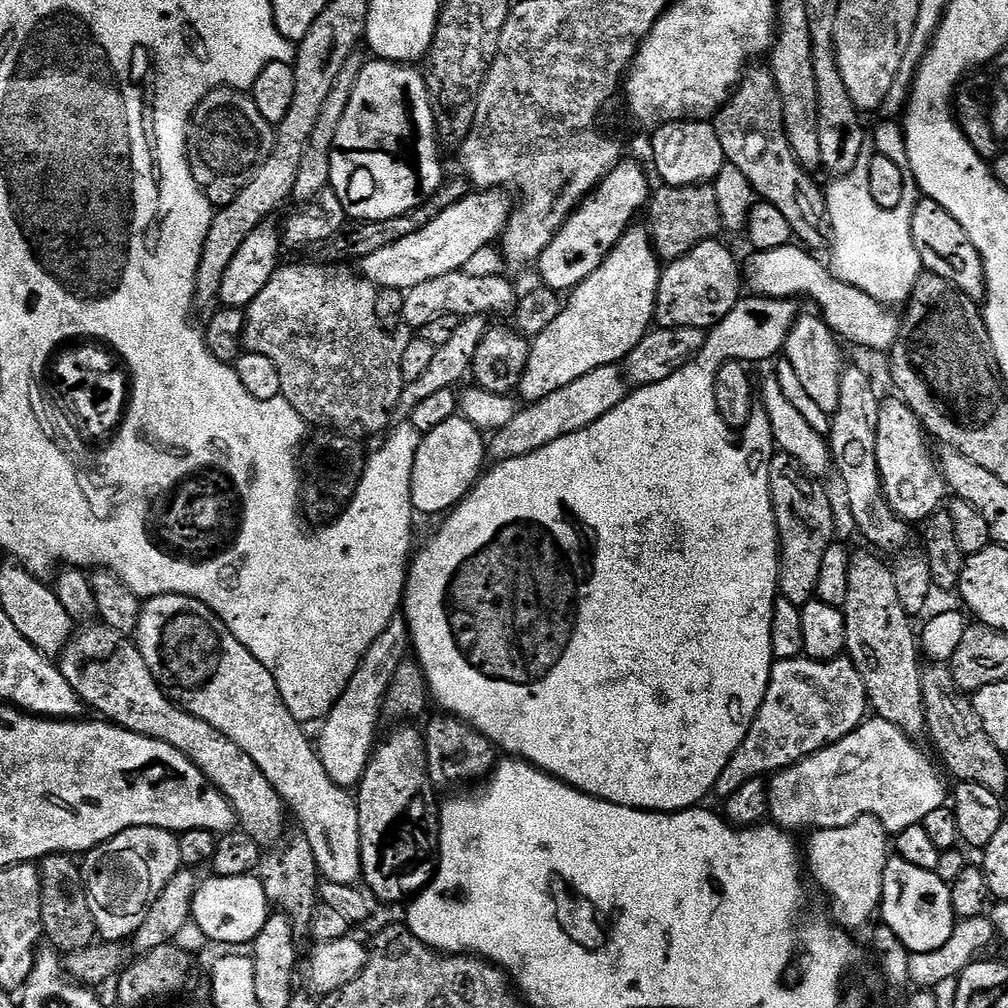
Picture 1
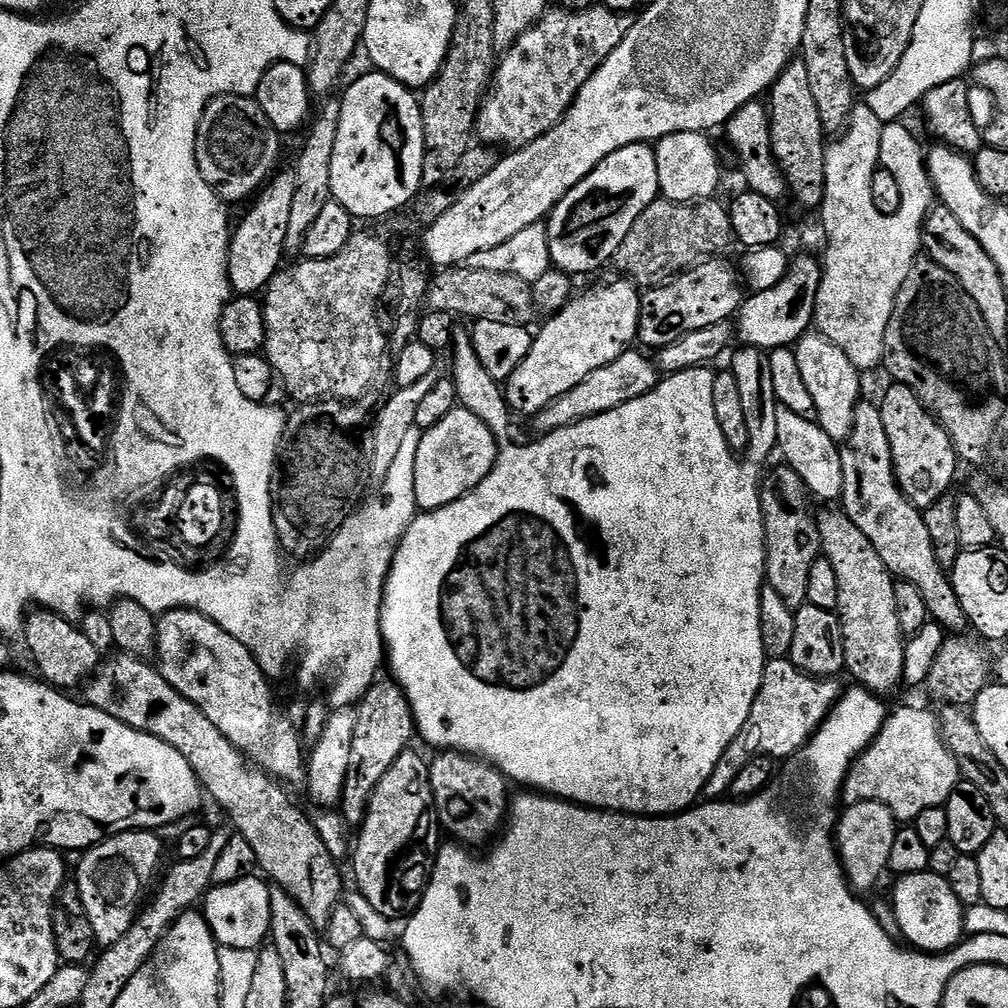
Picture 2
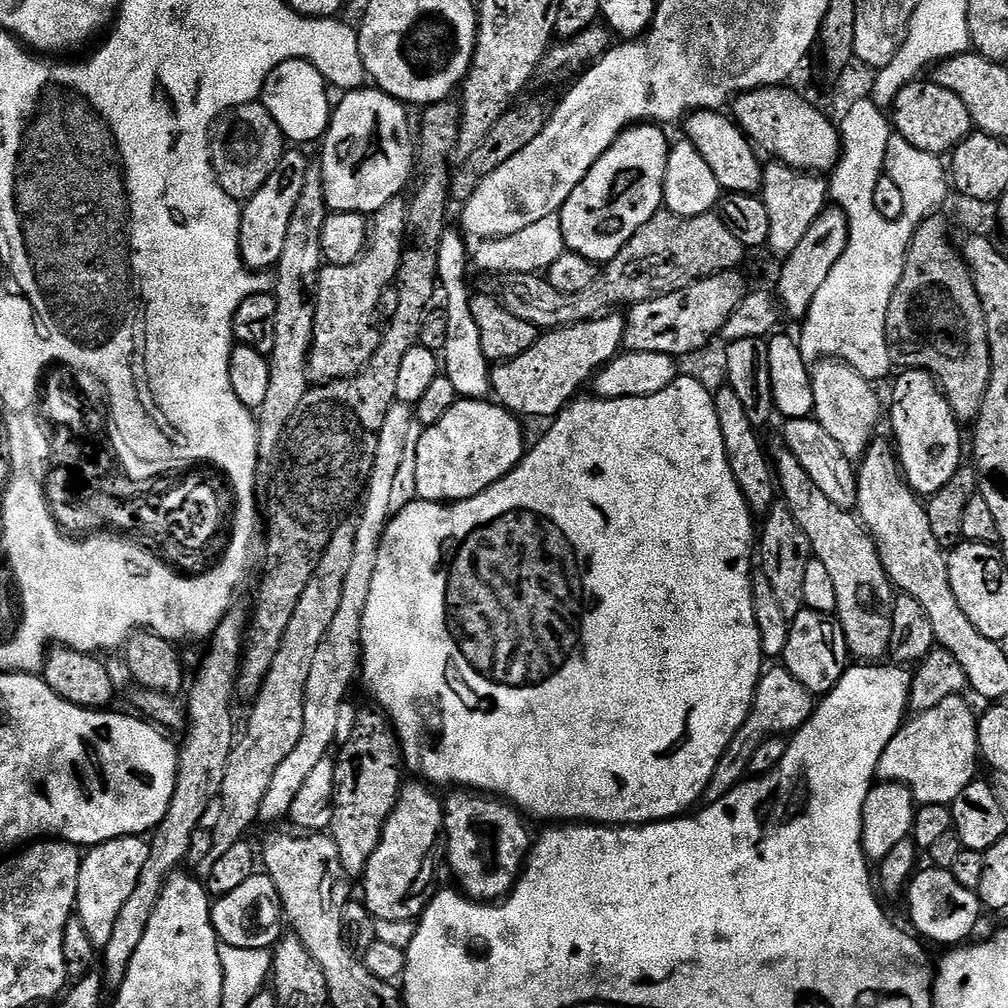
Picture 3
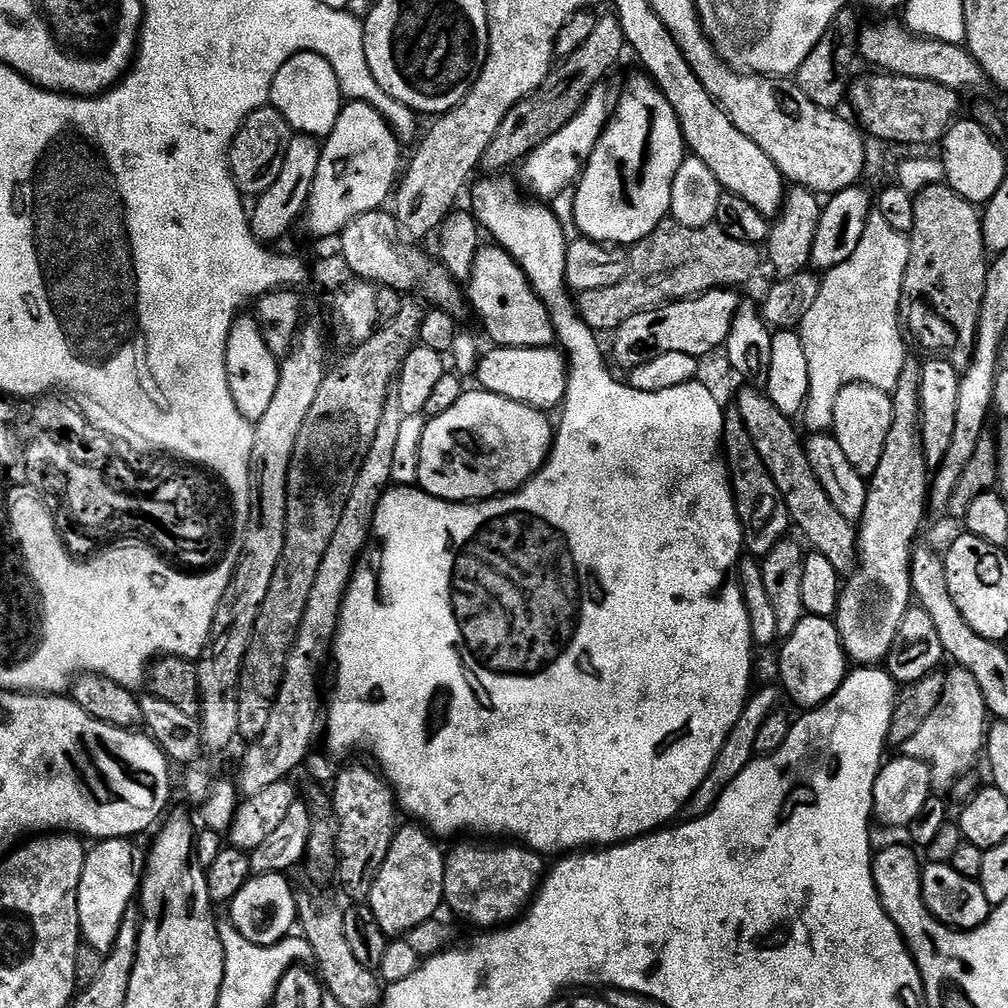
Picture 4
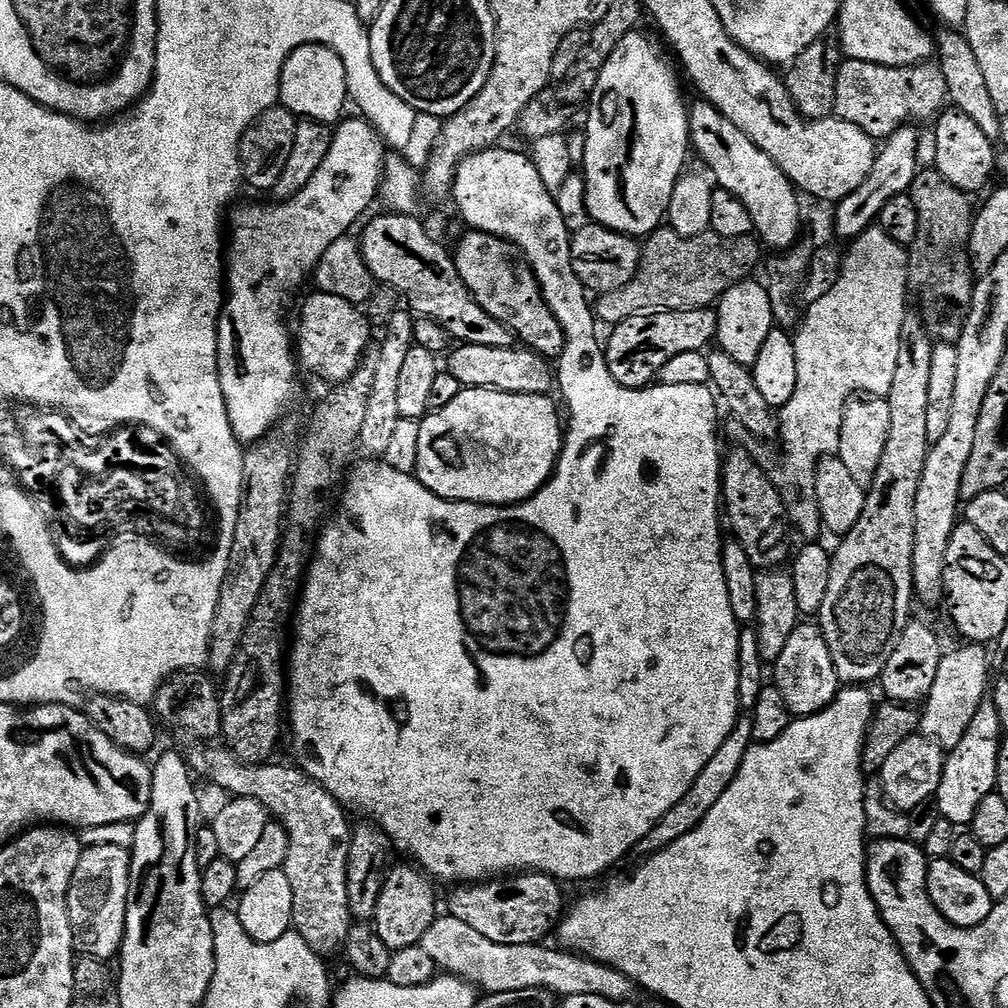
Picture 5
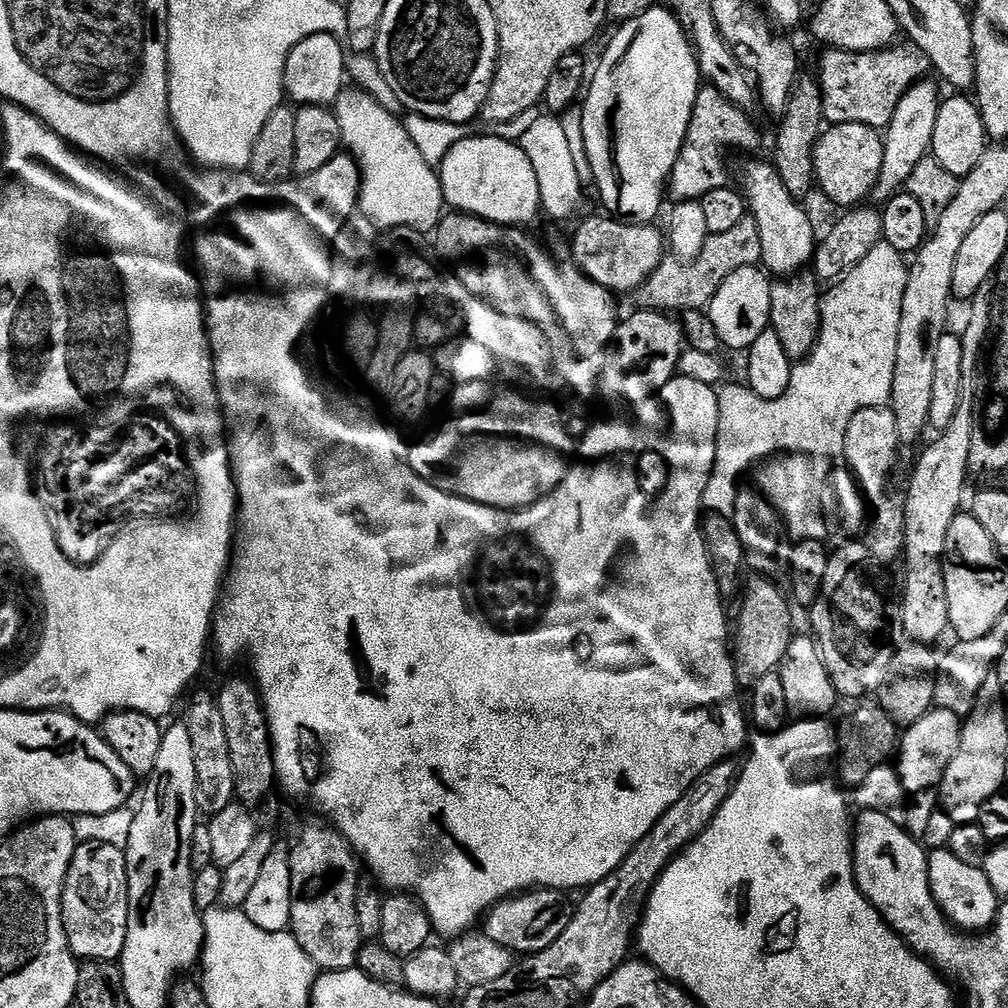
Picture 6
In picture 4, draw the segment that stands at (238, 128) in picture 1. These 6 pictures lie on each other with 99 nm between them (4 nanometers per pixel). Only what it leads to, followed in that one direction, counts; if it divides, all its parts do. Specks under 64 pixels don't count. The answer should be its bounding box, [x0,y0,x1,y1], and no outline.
[228,106,293,197]

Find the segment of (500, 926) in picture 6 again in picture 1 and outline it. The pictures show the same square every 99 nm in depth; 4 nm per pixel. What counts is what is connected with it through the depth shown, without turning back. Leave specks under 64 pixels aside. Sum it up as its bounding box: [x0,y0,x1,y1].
[423,714,498,790]

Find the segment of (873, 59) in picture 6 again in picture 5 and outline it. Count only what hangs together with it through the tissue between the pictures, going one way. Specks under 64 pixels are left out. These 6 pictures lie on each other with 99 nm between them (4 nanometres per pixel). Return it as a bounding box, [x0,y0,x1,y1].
[835,59,948,142]

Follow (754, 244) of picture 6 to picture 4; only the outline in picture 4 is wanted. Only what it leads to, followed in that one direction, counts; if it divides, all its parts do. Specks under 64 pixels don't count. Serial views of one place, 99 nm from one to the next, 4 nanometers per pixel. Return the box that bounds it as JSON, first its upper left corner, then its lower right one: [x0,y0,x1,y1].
[574,218,762,333]

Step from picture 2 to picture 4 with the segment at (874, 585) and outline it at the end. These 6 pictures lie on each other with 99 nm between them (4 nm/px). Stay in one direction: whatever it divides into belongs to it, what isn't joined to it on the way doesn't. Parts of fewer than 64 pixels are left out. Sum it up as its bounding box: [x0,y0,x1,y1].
[734,388,858,574]

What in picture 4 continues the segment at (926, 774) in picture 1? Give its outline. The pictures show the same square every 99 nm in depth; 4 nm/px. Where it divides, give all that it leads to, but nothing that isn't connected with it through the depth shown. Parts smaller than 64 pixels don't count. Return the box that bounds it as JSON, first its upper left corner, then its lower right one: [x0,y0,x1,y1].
[902,666,990,790]

